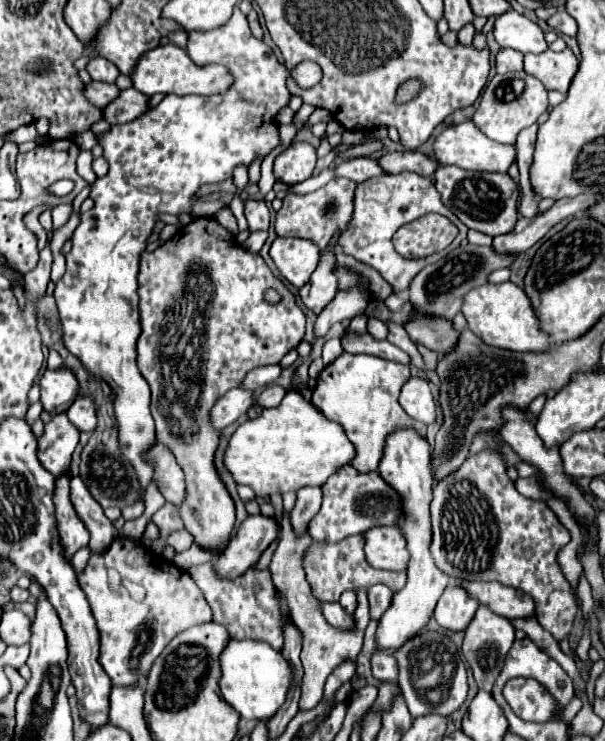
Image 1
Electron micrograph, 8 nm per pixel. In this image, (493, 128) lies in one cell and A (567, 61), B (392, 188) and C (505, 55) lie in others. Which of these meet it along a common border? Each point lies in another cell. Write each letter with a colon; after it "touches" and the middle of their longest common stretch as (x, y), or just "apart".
A: touches (537, 78)
B: apart
C: touches (509, 71)

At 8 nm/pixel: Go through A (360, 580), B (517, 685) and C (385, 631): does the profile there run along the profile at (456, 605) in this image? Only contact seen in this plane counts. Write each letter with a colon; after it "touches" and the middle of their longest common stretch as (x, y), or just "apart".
A: apart
B: apart
C: touches (439, 597)

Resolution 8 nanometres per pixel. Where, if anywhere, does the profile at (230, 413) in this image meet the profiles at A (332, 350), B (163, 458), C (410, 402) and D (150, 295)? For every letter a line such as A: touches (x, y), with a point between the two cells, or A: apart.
A: apart
B: apart
C: apart
D: touches (213, 406)

